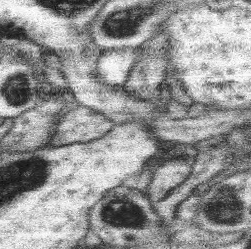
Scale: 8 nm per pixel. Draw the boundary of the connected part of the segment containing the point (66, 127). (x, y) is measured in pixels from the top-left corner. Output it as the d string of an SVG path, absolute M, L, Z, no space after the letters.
M81 105L61 118L50 146L91 142L105 136L114 125L101 111Z

